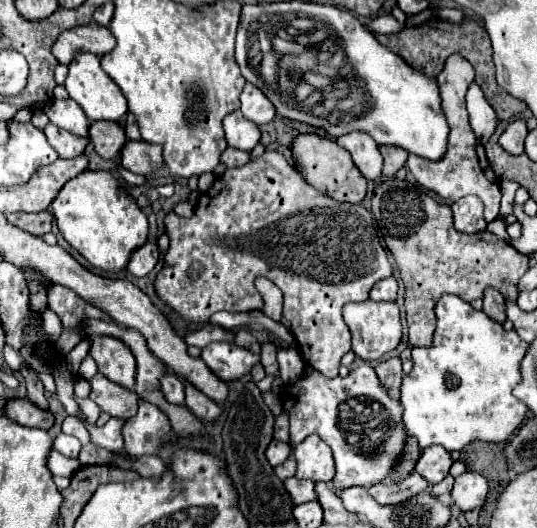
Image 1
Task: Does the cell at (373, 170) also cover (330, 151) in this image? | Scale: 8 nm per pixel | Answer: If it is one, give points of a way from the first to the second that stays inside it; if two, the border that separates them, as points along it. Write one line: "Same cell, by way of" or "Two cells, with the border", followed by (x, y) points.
Two cells, with the border (335, 139), (342, 148), (345, 148), (350, 153), (354, 164), (364, 175), (364, 178), (367, 178), (367, 181)

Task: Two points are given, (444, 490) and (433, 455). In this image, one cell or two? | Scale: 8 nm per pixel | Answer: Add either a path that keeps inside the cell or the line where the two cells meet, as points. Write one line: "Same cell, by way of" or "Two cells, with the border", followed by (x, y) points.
Two cells, with the border (430, 486), (439, 484), (440, 482), (442, 482), (442, 480), (444, 480), (444, 478), (446, 478), (446, 476), (449, 475)

